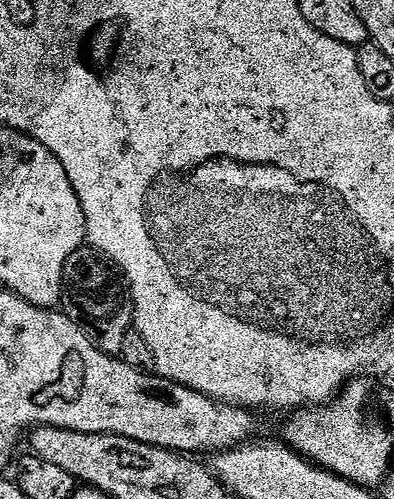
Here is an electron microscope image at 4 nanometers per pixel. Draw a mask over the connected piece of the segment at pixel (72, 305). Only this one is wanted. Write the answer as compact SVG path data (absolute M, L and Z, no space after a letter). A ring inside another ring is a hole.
M92 247L76 249L67 259L63 267L59 309L77 324L87 339L91 339L95 348L110 355L120 354L123 339L135 325L129 282L107 254Z

